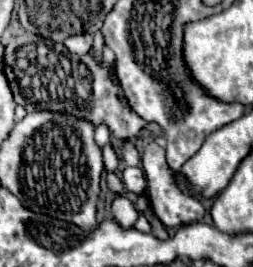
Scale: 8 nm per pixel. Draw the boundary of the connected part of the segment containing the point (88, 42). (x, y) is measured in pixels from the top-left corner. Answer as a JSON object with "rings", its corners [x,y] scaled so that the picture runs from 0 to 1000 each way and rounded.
{"rings":[[[324,124],[324,131],[285,131],[253,154],[253,169],[269,176],[269,191],[292,191],[292,206],[332,206],[364,191],[364,131],[356,124]]]}

